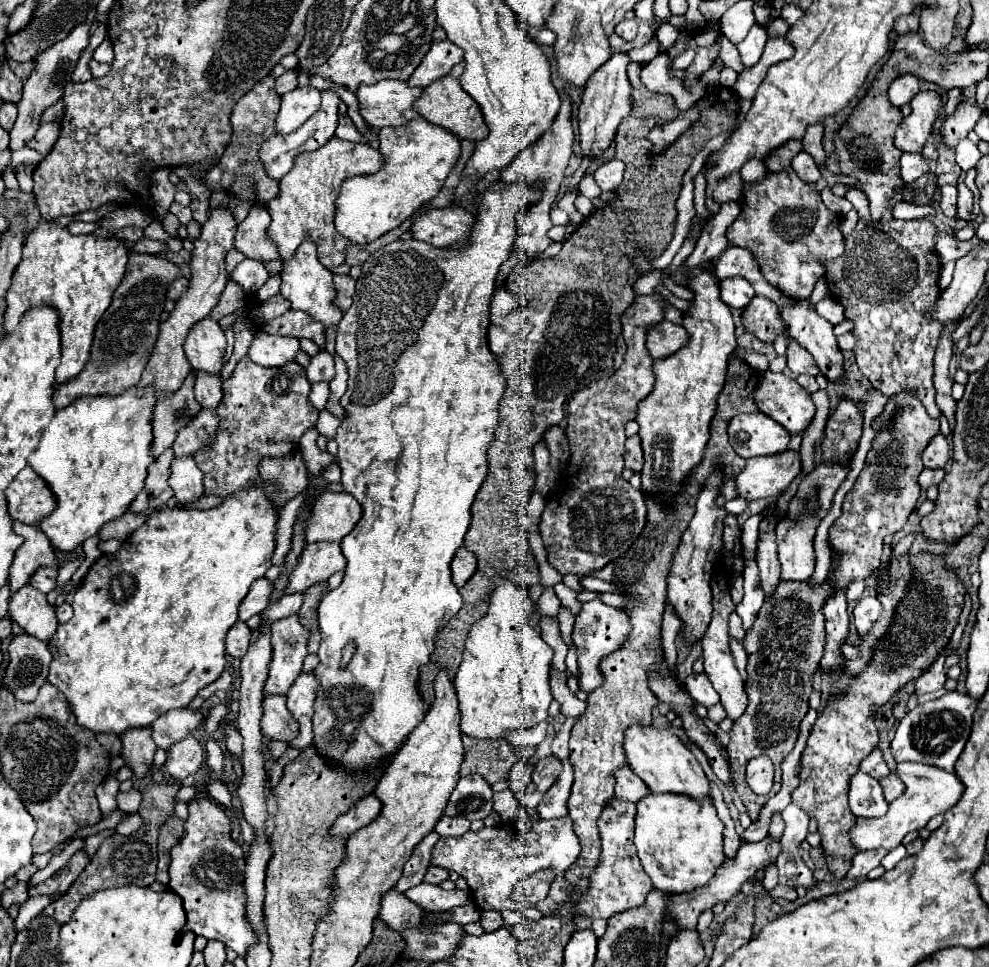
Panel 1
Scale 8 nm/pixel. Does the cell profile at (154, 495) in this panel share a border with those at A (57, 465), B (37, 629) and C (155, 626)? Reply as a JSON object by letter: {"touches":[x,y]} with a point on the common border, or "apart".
{"A":{"touches":[144,484]},"B":"apart","C":{"touches":[157,510]}}

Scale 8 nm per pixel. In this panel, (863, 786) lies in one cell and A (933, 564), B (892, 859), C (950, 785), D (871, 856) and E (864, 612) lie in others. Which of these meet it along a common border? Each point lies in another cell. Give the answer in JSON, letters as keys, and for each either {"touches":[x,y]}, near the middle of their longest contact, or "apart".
{"A":{"touches":[846,795]},"B":"apart","C":{"touches":[875,817]},"D":"apart","E":"apart"}

